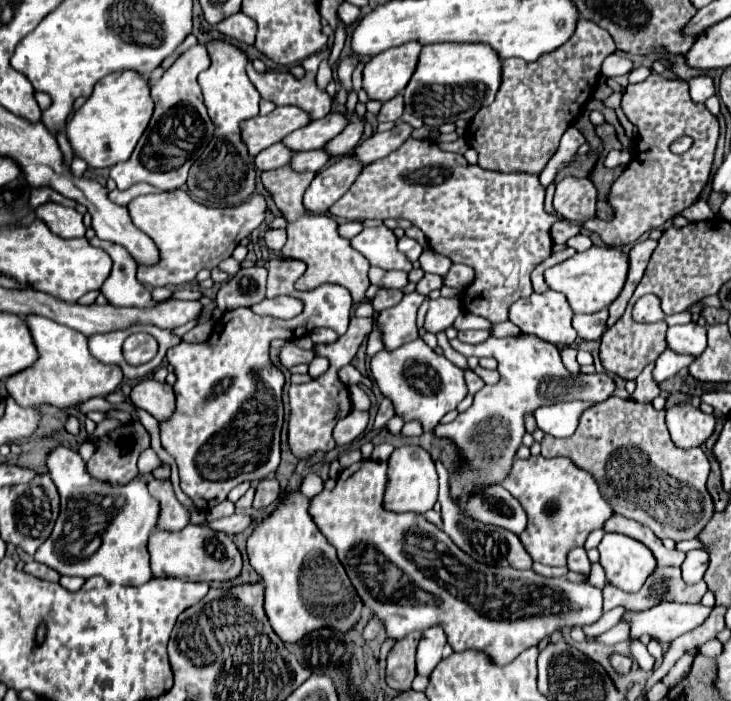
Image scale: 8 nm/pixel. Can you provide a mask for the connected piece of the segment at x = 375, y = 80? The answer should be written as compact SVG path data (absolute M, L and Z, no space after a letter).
M411 40L373 56L363 70L363 88L369 98L387 102L403 92L417 68L421 46L421 42Z

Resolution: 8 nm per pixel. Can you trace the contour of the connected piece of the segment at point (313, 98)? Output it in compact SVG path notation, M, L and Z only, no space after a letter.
M323 52L309 56L309 58L303 62L303 68L305 68L305 76L303 76L303 78L295 78L295 76L293 76L291 72L287 72L287 70L269 70L267 74L259 74L259 72L253 68L251 62L247 64L247 76L253 80L253 84L255 84L255 88L259 90L259 94L261 94L263 100L271 100L271 102L275 102L277 106L279 106L279 104L299 106L299 108L303 108L305 112L311 112L313 120L317 120L317 118L327 116L327 112L333 110L333 98L331 98L325 90L319 90L319 88L317 88L317 80L315 80L315 76L317 76L317 66L319 66L319 62L321 62L323 58L325 58Z

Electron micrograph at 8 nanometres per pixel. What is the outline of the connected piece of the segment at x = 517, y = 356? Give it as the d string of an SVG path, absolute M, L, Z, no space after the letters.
M511 336L511 338L489 338L481 344L465 344L457 338L449 340L451 348L461 354L493 356L499 362L501 380L497 386L485 386L475 394L473 406L459 414L451 424L439 424L435 428L437 436L451 438L467 460L467 468L451 476L451 496L459 488L471 488L475 480L499 480L507 476L521 438L525 434L523 416L525 412L535 412L539 406L551 404L553 400L587 400L593 404L605 402L617 390L613 376L603 374L571 374L561 362L557 346L539 340L537 336Z

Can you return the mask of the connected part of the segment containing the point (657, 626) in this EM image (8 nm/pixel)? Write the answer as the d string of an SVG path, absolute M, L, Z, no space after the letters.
M659 602L655 608L649 608L645 612L627 612L623 618L631 624L631 636L639 638L641 634L649 634L653 638L657 638L659 642L673 642L675 638L679 638L685 632L695 630L697 626L701 626L707 616L711 614L713 608L707 608L703 604L677 604L677 602Z

